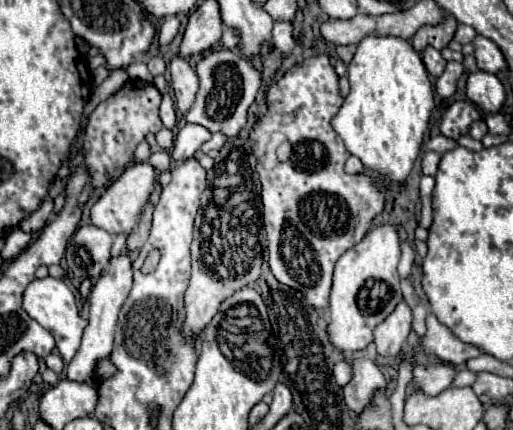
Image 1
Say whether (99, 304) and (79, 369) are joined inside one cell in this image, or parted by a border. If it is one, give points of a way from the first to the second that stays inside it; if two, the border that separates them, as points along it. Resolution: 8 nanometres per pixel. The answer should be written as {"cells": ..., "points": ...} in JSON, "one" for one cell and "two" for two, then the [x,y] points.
{"cells":"one","points":[[95,332],[92,351]]}

